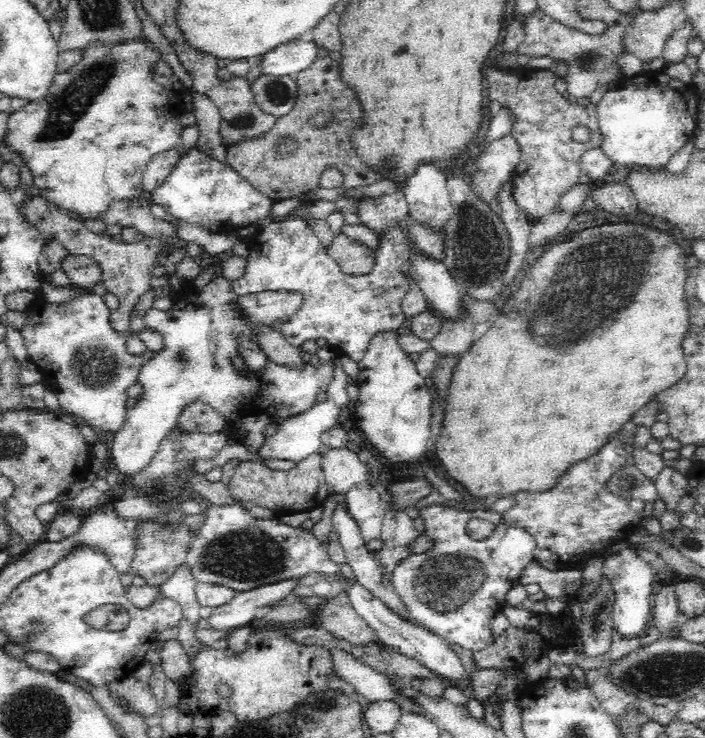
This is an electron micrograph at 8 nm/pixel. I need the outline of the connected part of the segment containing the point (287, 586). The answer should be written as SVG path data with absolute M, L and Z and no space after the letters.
M286 577L244 592L236 591L228 604L212 609L212 614L207 618L208 624L212 629L226 631L255 624L261 611L294 595L298 584L300 577Z

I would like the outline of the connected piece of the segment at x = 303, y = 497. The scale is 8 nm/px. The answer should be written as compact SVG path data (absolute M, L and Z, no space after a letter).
M318 455L300 460L292 470L271 470L260 460L240 460L228 488L236 499L277 511L278 515L302 511L317 514L331 495L322 471L322 458Z

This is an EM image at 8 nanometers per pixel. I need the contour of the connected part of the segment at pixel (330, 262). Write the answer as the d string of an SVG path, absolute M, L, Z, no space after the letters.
M302 208L289 213L285 218L271 220L262 223L260 229L246 240L250 254L246 256L246 269L239 277L229 280L231 291L238 296L257 295L258 293L286 291L296 292L301 296L299 307L286 318L274 322L284 338L292 345L299 347L306 340L318 340L324 338L327 346L337 354L346 354L352 360L358 362L368 352L368 346L374 336L382 332L394 332L402 326L406 315L402 311L401 301L408 292L410 281L406 274L410 275L408 255L412 249L420 249L426 255L432 255L435 260L443 260L443 228L432 230L427 226L420 226L412 219L410 230L403 234L401 230L392 230L390 234L378 236L379 244L376 250L376 267L370 274L353 275L346 274L341 266L334 261L314 235L314 231L308 224L307 216L296 218L296 213L303 213Z

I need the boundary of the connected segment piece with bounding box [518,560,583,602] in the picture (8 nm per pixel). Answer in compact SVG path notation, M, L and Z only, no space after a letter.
M533 560L522 572L518 583L539 584L546 599L559 599L566 602L570 594L576 594L583 585L583 573L575 567L548 569L542 563Z

